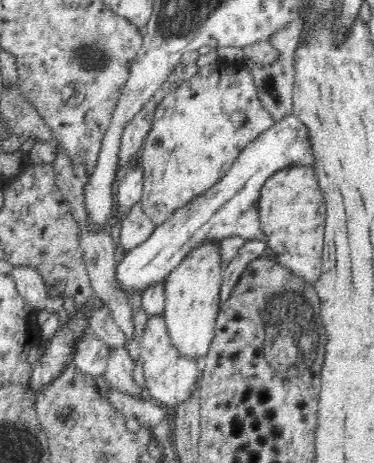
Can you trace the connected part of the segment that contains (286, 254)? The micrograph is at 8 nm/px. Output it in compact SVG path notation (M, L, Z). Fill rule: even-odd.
M296 164L271 175L261 188L258 210L268 254L314 285L322 270L326 205L313 167Z

